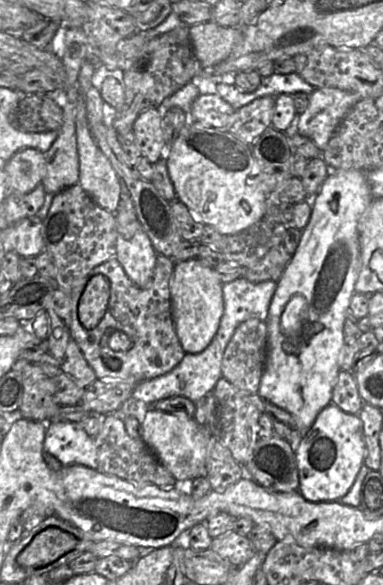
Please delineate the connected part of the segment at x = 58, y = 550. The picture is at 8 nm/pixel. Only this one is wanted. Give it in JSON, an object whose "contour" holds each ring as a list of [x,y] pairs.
{"contour":[[[47,529],[39,533],[18,555],[17,562],[24,567],[44,567],[73,549],[76,539],[61,529]]]}

